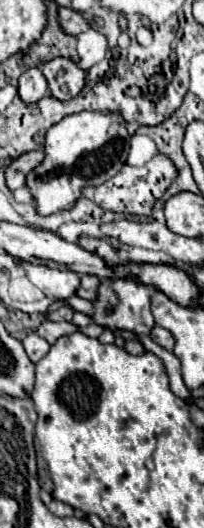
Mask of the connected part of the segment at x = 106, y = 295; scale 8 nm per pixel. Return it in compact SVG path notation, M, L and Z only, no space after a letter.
M103 279L105 285L99 287L99 297L93 303L95 315L93 321L109 327L109 329L127 329L133 333L149 333L155 327L155 319L151 313L149 287L137 283L135 279Z

